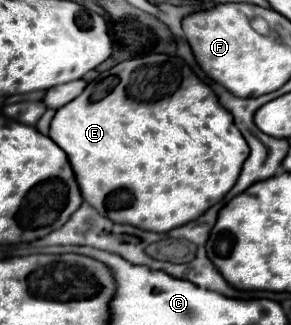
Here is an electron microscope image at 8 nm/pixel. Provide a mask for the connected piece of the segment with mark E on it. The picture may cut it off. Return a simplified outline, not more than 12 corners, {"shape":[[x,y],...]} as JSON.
{"shape":[[190,70],[174,94],[78,96],[48,136],[88,204],[168,232],[248,144]]}

